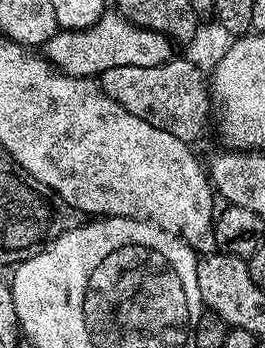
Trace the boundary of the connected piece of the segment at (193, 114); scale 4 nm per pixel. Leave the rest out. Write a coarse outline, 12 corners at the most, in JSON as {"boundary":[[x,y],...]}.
{"boundary":[[186,58],[116,66],[98,82],[128,113],[187,144],[212,103]]}

